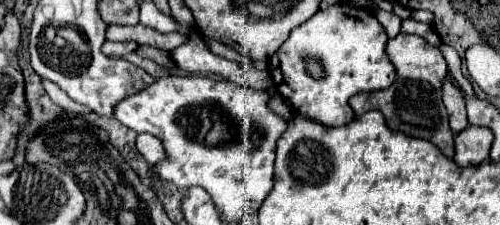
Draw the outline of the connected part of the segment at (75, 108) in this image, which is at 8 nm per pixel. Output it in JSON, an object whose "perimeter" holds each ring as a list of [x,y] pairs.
{"perimeter":[[[42,78],[42,86],[46,90],[46,94],[52,98],[54,104],[58,104],[60,108],[64,108],[66,112],[76,112],[76,114],[90,114],[92,110],[86,110],[86,106],[78,106],[76,102],[72,102],[58,86],[54,86],[54,82]]]}

